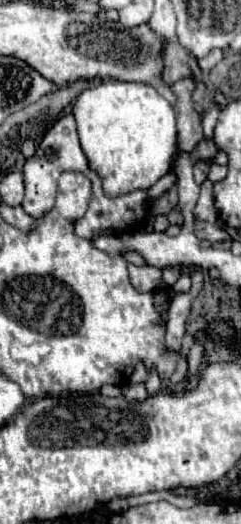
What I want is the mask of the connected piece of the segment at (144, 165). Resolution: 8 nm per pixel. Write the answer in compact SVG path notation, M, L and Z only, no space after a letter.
M105 80L81 92L77 102L73 104L73 116L77 120L77 134L81 148L89 160L89 168L99 174L105 196L113 198L113 196L129 194L131 190L149 190L159 178L171 172L173 160L177 156L175 112L171 104L157 94L153 86L139 82Z

